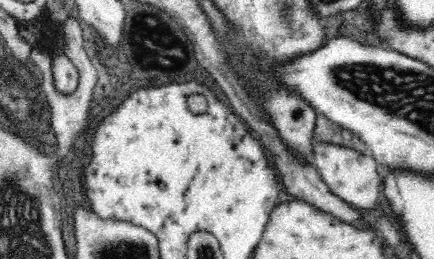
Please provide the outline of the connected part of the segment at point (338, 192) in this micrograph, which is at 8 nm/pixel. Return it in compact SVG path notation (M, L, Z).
M313 141L309 145L310 158L319 177L327 184L333 195L357 208L374 208L384 191L383 170L367 152L359 152L345 146Z

